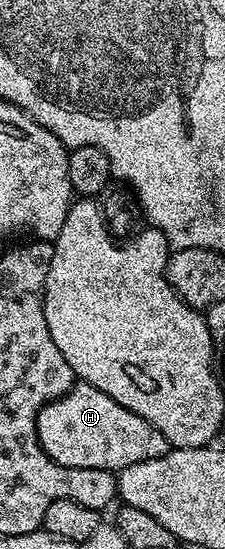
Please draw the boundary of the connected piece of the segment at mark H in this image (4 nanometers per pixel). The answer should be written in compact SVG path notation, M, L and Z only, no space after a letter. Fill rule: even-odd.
M82 381L76 382L61 398L46 403L35 424L43 452L57 465L66 467L118 473L129 465L161 457L169 450L166 437L149 425L145 417L125 409L125 405L117 405L113 397Z

